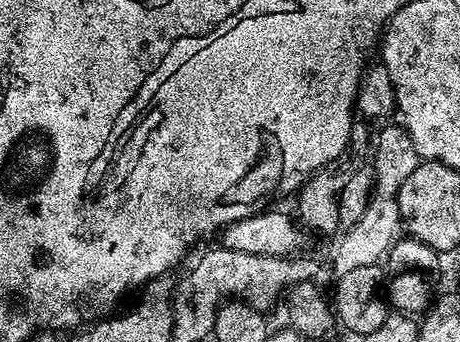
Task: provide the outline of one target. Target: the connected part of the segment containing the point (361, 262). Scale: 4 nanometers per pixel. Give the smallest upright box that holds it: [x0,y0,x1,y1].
[332,124,421,274]

